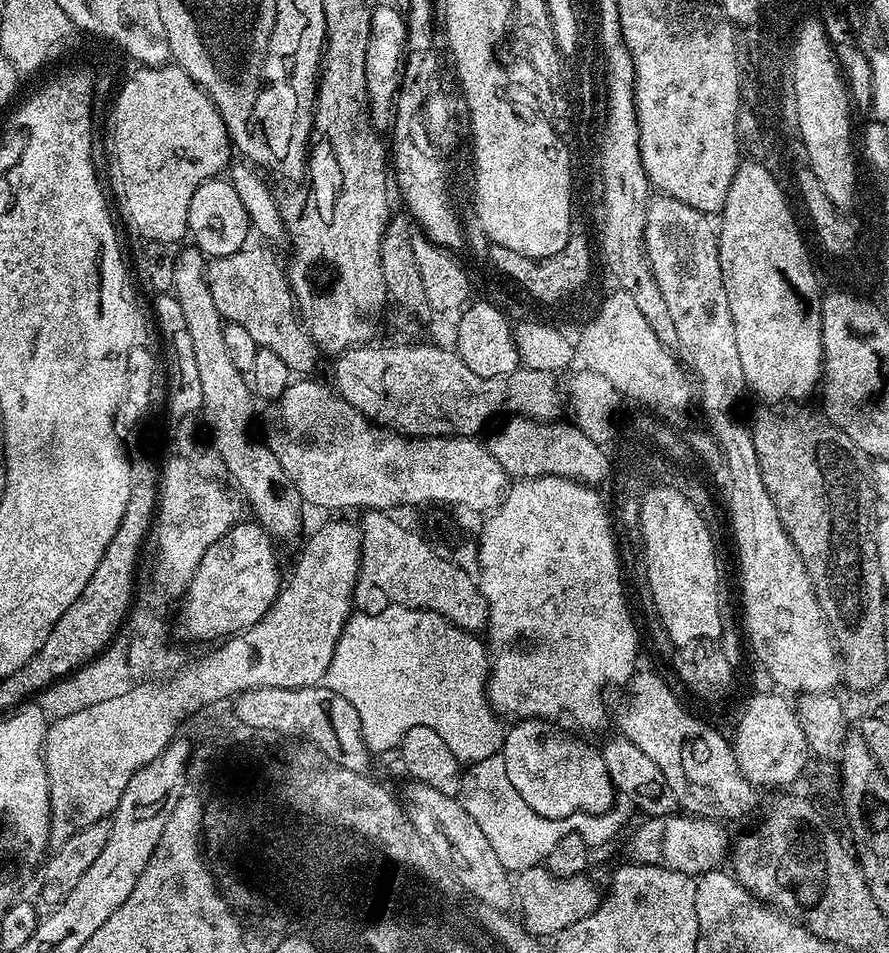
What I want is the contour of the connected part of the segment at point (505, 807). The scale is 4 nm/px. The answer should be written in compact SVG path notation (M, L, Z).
M501 757L469 765L461 773L456 796L466 814L486 835L487 842L498 854L499 862L511 873L541 865L563 836L559 821L538 815L516 790L509 788Z

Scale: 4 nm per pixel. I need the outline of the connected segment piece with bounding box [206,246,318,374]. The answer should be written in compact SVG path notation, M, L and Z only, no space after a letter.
M245 246L239 252L229 256L218 256L209 259L206 264L208 273L208 285L210 294L214 298L214 306L218 308L221 320L242 326L254 338L257 348L274 350L282 362L286 362L289 373L312 374L316 368L316 356L318 349L312 342L303 323L298 319L298 313L294 307L292 290L288 287L288 277L282 266L276 262L264 248L252 248Z

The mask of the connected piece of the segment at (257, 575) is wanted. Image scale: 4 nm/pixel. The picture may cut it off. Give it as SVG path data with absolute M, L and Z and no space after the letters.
M237 522L214 545L210 546L202 556L201 564L194 571L188 591L182 596L184 605L180 608L180 624L188 628L188 636L192 640L216 640L235 636L257 624L276 603L282 579L276 569L276 552L274 541L259 524L255 522Z

